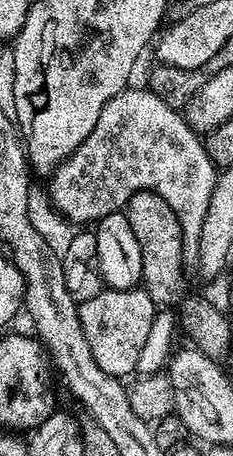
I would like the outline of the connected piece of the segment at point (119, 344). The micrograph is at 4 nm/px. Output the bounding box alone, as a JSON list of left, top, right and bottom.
[78,288,156,378]

